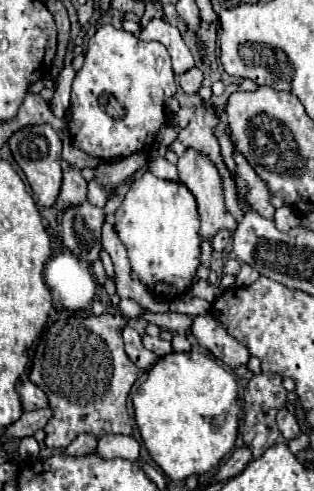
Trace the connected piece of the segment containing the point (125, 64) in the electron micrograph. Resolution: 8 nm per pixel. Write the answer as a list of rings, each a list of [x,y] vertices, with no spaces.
[[[113,25],[99,27],[89,41],[85,63],[73,79],[69,117],[73,145],[105,161],[149,151],[155,133],[165,123],[165,99],[175,91],[171,59],[161,43],[145,43]]]

